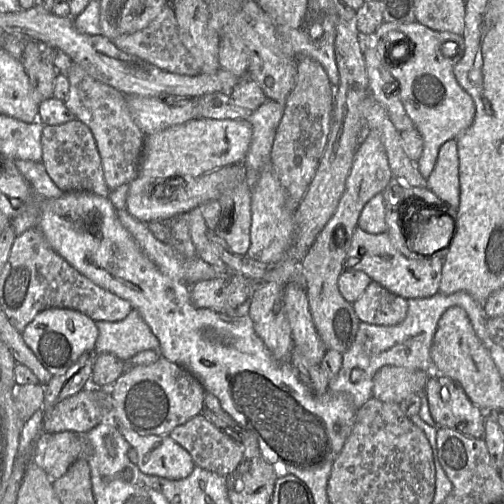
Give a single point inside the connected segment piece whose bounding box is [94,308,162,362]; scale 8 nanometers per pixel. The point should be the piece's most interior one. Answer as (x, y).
(125, 338)

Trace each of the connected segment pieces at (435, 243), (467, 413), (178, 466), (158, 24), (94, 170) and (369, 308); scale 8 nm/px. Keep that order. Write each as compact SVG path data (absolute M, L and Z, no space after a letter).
M446 214L424 220L419 220L419 218L413 220L412 225L415 225L415 231L428 232L428 235L415 235L417 247L414 251L425 256L432 256L448 248L454 233L453 221L455 220Z
M432 372L425 386L429 410L438 427L483 438L485 412L474 405L455 380Z
M115 421L119 431L128 443L134 447L138 453L137 467L139 470L147 475L155 475L169 480L181 480L187 478L194 470L196 464L189 452L174 441L169 435L142 435L131 429L119 426Z
M169 2L147 27L118 36L113 39L113 43L124 52L135 55L165 71L188 76L200 74L196 60L180 39L177 20Z
M75 119L64 124L44 126L41 136L42 162L53 182L63 192L88 191L108 197L101 157L90 128Z
M375 281L352 303L360 322L392 326L401 323L407 314L408 300L398 296Z

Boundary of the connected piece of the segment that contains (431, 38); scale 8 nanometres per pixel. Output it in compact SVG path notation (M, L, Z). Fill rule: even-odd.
M384 21L373 34L368 34L378 54L379 60L387 68L399 83L400 98L407 114L413 120L415 127L419 130L424 141L423 153L416 162L416 166L421 175L428 179L433 171L440 147L450 139L457 139L473 123L475 117L475 104L472 97L459 85L454 72L454 65L462 58L465 51L464 36L449 31L437 31L415 21L407 24L397 24L402 32L407 36L405 44L413 46L413 53L408 59L400 64L392 63L387 59L387 55L382 55L378 44L377 34L384 25L397 24Z

